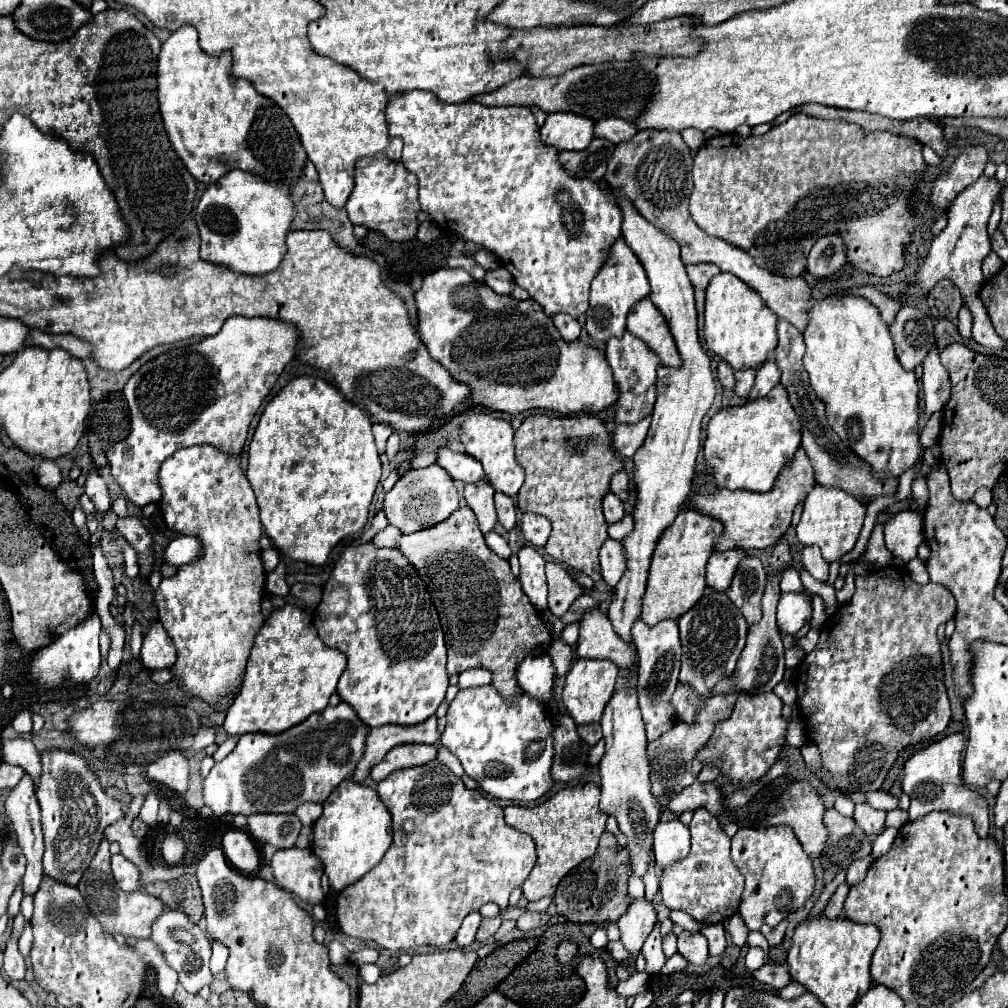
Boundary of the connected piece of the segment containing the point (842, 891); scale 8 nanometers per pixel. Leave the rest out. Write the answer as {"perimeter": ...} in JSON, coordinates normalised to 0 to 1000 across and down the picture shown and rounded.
{"perimeter":[[[839,876],[833,878],[833,880],[827,884],[827,888],[823,890],[823,894],[821,894],[819,902],[817,902],[817,908],[819,908],[821,912],[829,912],[829,910],[835,908],[837,894],[839,894],[839,890],[841,890],[841,884],[843,884],[843,878],[839,878]]]}

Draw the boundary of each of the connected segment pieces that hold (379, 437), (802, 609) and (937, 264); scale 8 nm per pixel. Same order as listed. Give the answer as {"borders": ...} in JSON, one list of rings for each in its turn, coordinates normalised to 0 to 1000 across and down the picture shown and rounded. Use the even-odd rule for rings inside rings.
{"borders":[[[[373,420],[373,422],[371,422],[371,434],[373,434],[375,449],[381,449],[383,438],[385,438],[385,434],[387,434],[389,428],[391,428],[391,426],[389,426],[387,422],[383,422],[383,420]]],[[[800,586],[794,588],[776,588],[772,596],[772,622],[774,626],[788,630],[794,626],[806,610],[806,596]]],[[[974,174],[966,184],[962,184],[958,189],[954,189],[946,197],[946,201],[944,201],[944,205],[940,209],[940,223],[937,225],[937,229],[931,235],[927,235],[927,239],[923,243],[923,251],[921,251],[917,263],[909,271],[911,281],[907,281],[901,287],[901,291],[917,293],[933,277],[940,277],[946,283],[950,283],[950,287],[954,289],[958,305],[964,309],[964,314],[966,314],[964,336],[970,338],[972,342],[986,344],[986,346],[996,346],[996,338],[988,332],[988,328],[986,328],[986,324],[984,324],[984,320],[980,316],[980,311],[976,309],[976,303],[972,301],[972,295],[970,295],[968,287],[976,279],[974,277],[974,267],[972,267],[974,259],[984,251],[982,235],[978,231],[978,225],[980,225],[980,217],[982,217],[984,207],[986,207],[986,199],[988,199],[988,195],[992,191],[992,186],[994,186],[994,182],[988,180],[988,176]]]]}

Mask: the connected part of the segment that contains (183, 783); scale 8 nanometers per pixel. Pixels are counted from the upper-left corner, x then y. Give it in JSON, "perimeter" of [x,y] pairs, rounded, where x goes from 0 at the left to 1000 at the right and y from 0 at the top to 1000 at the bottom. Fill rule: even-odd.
{"perimeter":[[[167,745],[163,751],[147,759],[147,773],[163,777],[165,781],[183,787],[187,783],[187,767],[188,757],[179,745]]]}

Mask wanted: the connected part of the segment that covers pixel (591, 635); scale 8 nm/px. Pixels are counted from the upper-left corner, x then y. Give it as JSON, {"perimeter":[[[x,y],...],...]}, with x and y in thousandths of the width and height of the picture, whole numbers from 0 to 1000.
{"perimeter":[[[595,604],[583,606],[575,616],[575,636],[571,648],[579,654],[605,654],[615,662],[619,672],[625,672],[629,658],[633,656],[629,640],[611,630],[607,618]]]}

